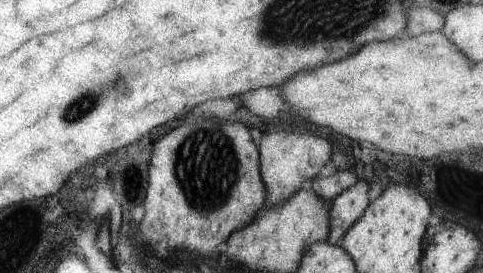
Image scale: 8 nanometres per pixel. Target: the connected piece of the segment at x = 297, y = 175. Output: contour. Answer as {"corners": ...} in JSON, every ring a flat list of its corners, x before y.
{"corners":[[283,131,268,132,258,142,259,171,265,188,263,209,282,206,300,187,307,185,318,175,331,155,331,146,326,138,310,134,290,134]]}

